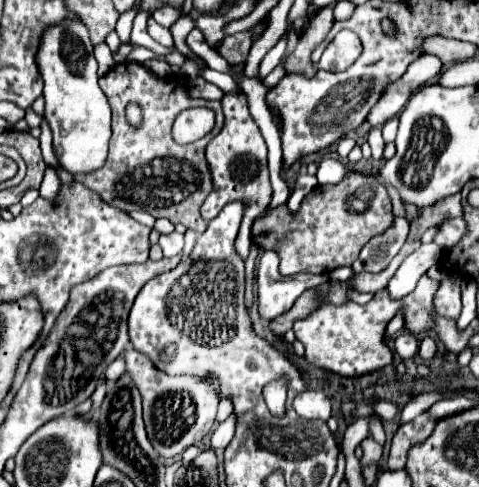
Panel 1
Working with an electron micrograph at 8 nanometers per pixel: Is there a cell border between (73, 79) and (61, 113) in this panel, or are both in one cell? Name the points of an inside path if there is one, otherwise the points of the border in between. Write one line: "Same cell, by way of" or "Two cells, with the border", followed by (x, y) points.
Same cell, by way of (65, 109)

